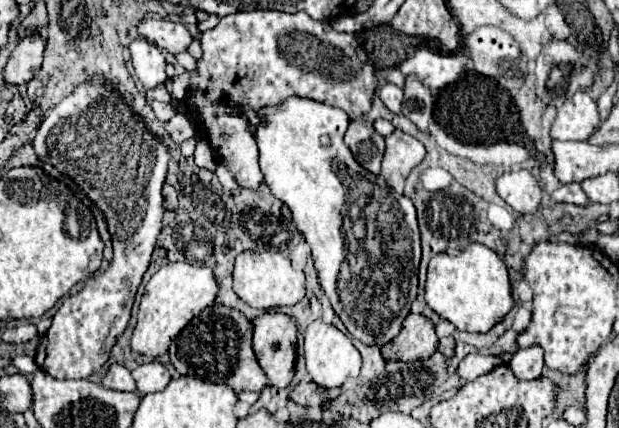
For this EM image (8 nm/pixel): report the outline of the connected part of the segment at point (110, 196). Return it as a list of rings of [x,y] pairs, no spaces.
[[[93,76],[87,82],[79,84],[73,90],[73,94],[69,94],[57,106],[51,108],[47,118],[41,122],[41,128],[37,130],[33,148],[41,162],[51,164],[105,214],[107,230],[113,242],[113,260],[109,262],[105,274],[87,280],[77,296],[63,298],[57,314],[53,316],[53,324],[41,338],[41,344],[35,354],[35,364],[49,376],[57,380],[87,380],[91,374],[101,372],[103,364],[109,360],[113,344],[129,326],[137,288],[141,284],[143,274],[149,268],[151,254],[155,250],[155,240],[163,226],[165,206],[161,188],[167,178],[171,146],[165,144],[157,134],[153,134],[147,128],[147,124],[131,110],[131,106],[125,104],[123,96],[119,94],[113,82],[109,82],[103,76]]]

